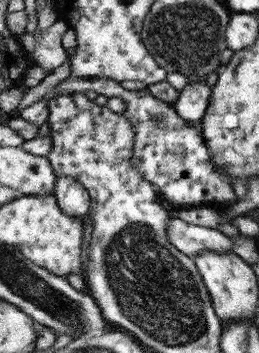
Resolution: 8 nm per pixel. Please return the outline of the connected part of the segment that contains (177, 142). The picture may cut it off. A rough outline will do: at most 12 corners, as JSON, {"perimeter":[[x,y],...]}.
{"perimeter":[[71,75],[53,92],[125,101],[132,163],[183,207],[237,202],[201,126],[149,91]]}

